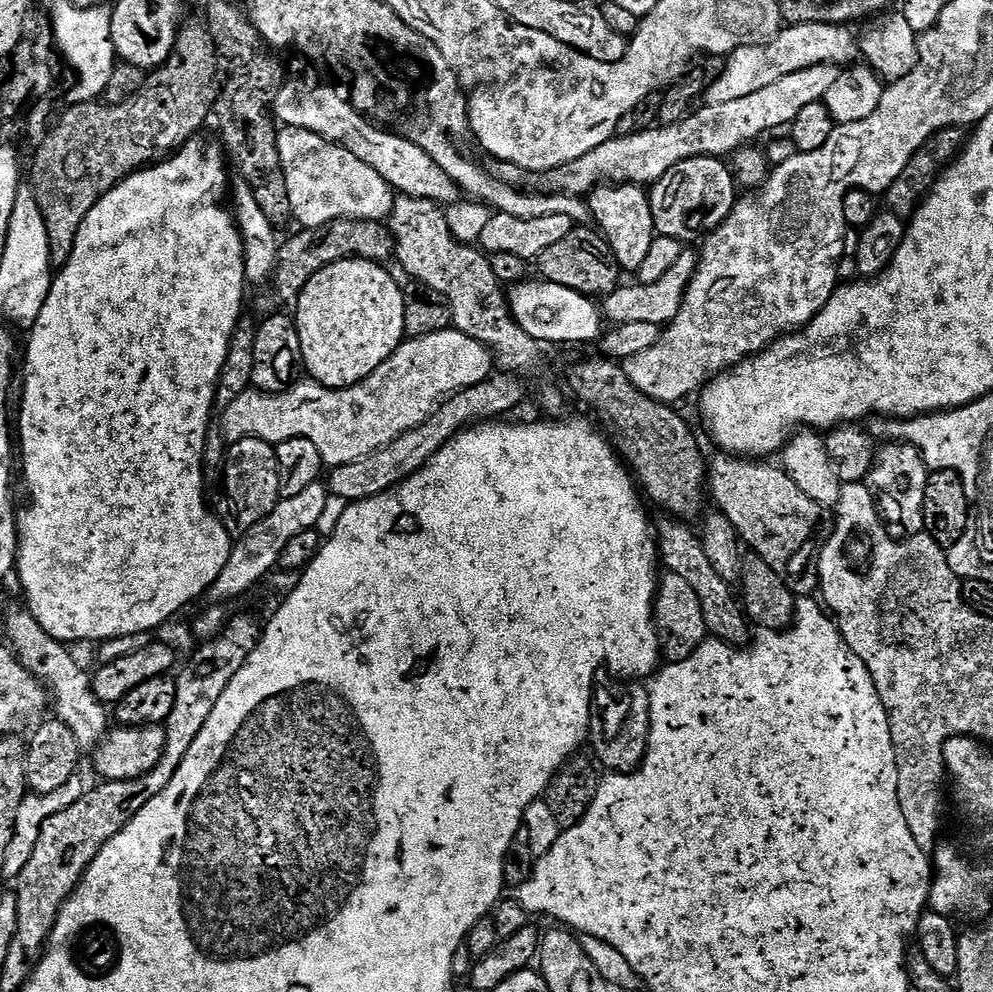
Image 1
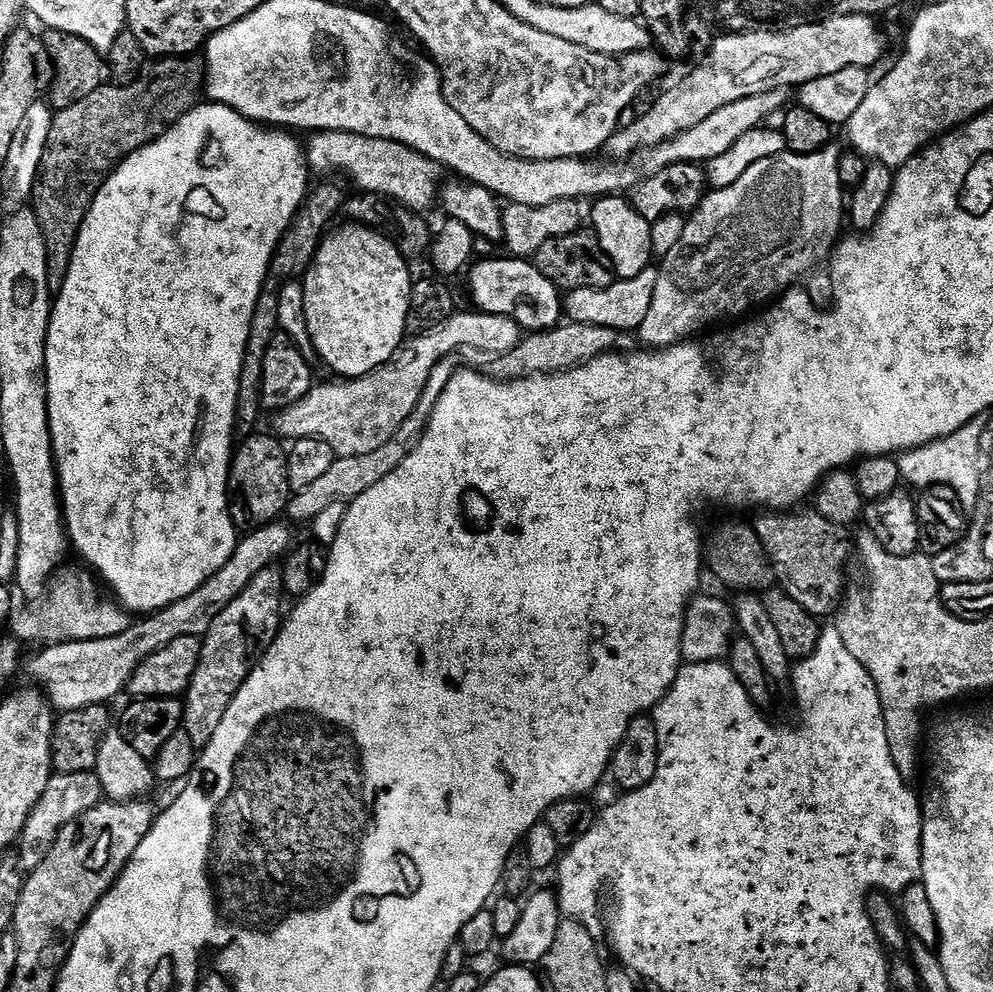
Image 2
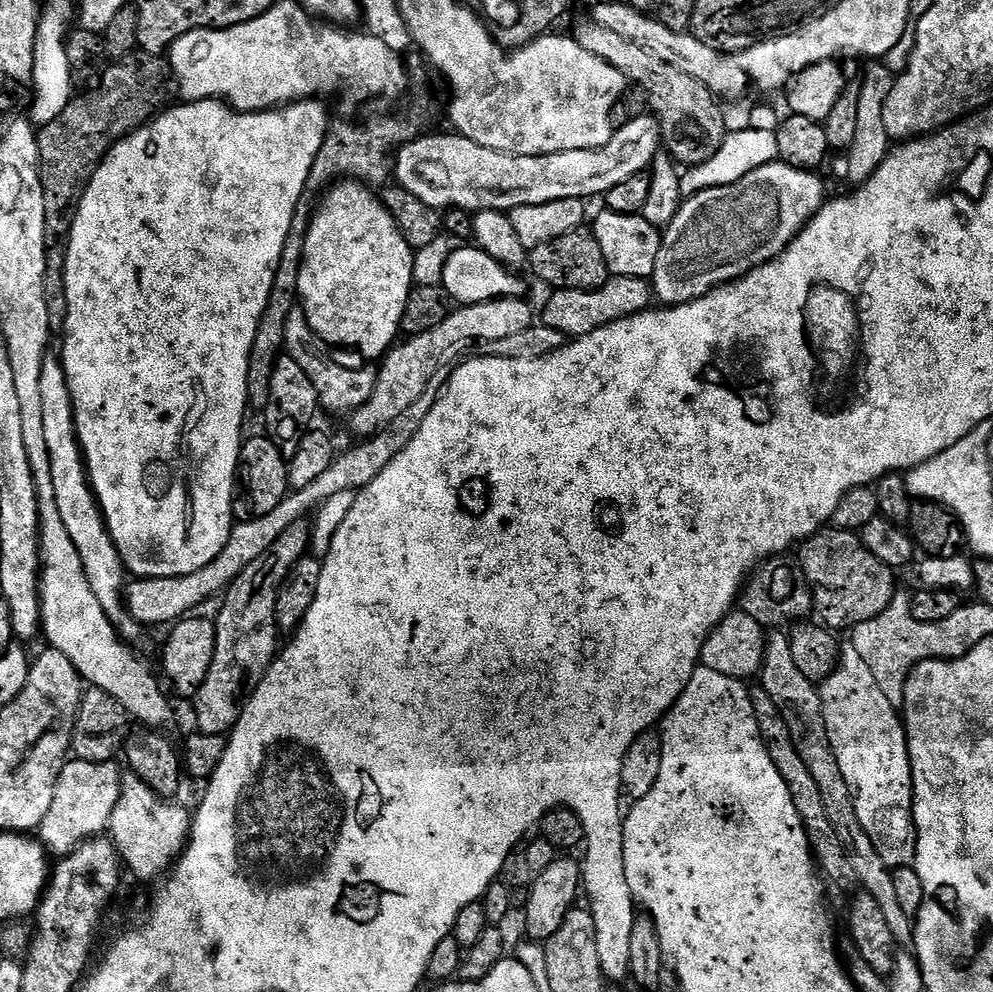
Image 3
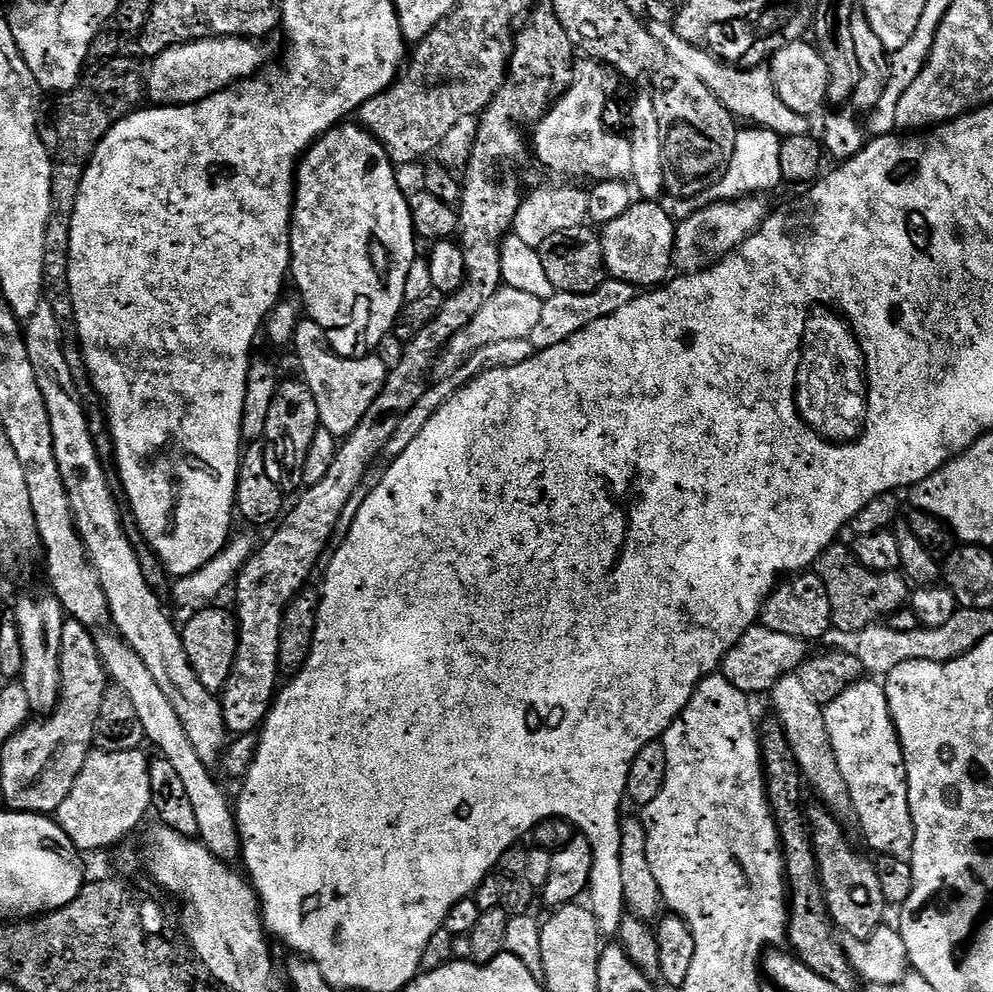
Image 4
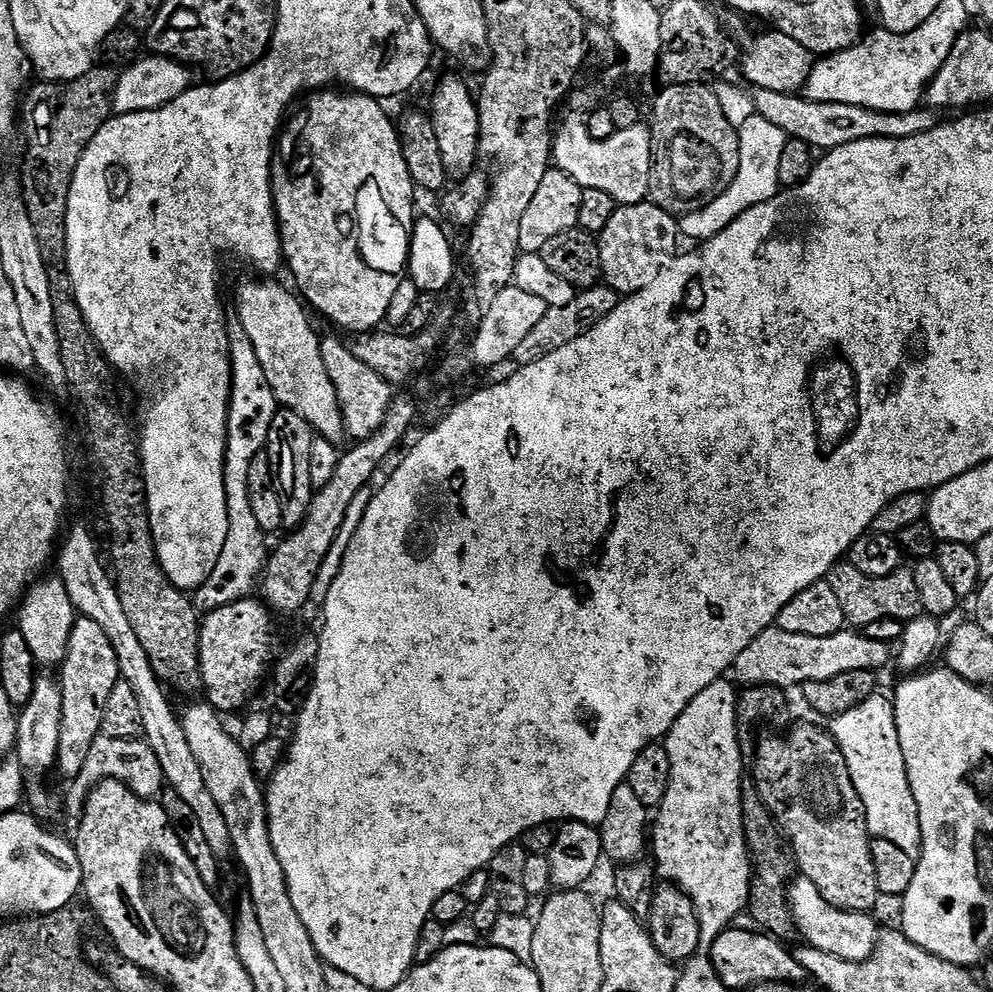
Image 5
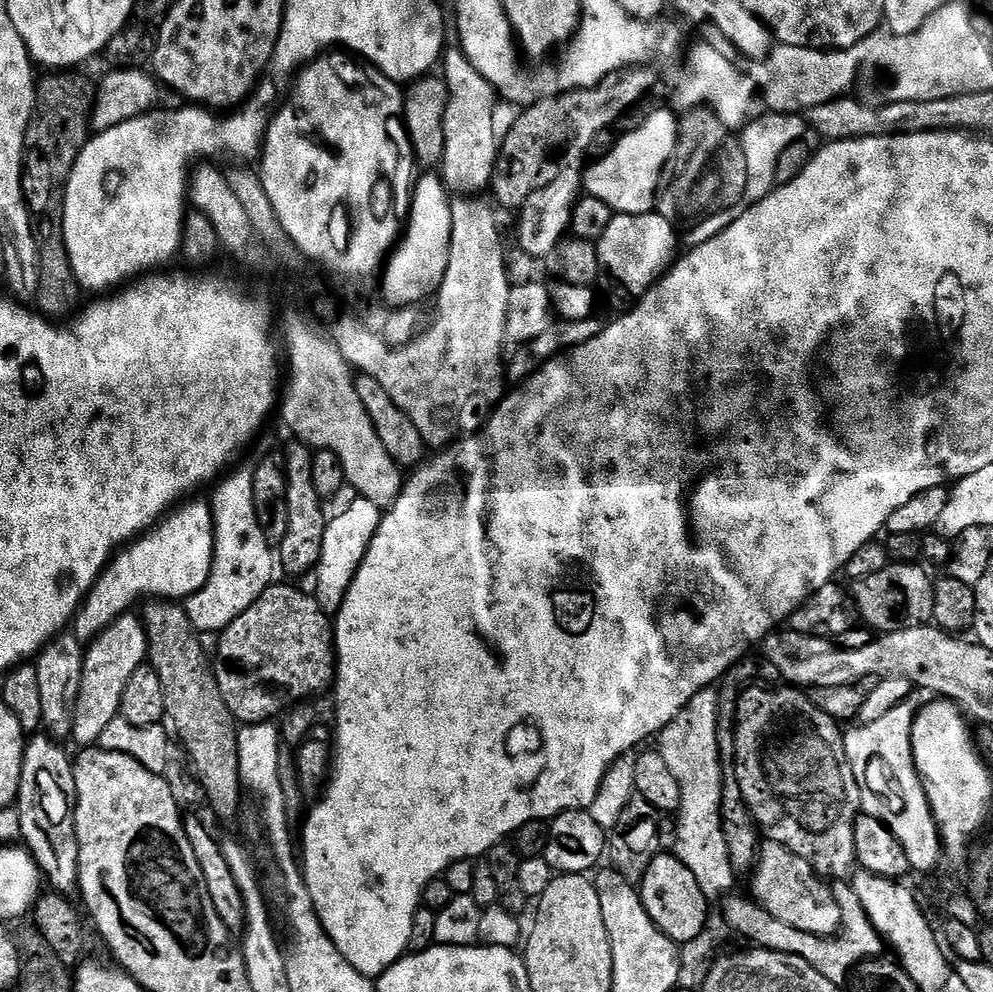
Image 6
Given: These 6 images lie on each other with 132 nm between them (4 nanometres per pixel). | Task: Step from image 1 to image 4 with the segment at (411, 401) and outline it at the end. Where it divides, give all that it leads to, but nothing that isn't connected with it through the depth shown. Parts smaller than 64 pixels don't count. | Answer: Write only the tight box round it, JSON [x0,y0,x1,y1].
[435,286,544,378]

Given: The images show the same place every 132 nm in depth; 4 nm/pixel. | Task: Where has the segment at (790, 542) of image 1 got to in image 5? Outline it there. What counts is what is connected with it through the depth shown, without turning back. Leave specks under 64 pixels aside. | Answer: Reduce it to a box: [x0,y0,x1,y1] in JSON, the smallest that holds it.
[826,562,925,630]

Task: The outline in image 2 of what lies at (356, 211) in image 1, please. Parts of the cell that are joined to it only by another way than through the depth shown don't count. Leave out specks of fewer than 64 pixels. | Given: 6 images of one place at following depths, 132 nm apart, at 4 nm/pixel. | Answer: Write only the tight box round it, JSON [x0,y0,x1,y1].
[306,132,440,214]

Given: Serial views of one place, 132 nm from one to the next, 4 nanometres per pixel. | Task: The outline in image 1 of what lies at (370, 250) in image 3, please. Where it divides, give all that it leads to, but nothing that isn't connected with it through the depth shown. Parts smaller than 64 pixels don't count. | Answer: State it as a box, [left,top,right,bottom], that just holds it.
[294,260,405,388]

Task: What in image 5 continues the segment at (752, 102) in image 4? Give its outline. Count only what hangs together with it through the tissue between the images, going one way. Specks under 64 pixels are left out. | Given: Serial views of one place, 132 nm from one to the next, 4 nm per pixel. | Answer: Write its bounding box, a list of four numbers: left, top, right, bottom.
[755,89,938,150]

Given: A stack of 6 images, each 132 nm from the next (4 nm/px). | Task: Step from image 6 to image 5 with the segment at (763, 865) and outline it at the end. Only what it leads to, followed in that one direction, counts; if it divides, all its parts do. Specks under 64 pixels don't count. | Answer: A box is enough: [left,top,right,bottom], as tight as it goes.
[788,878,881,962]

